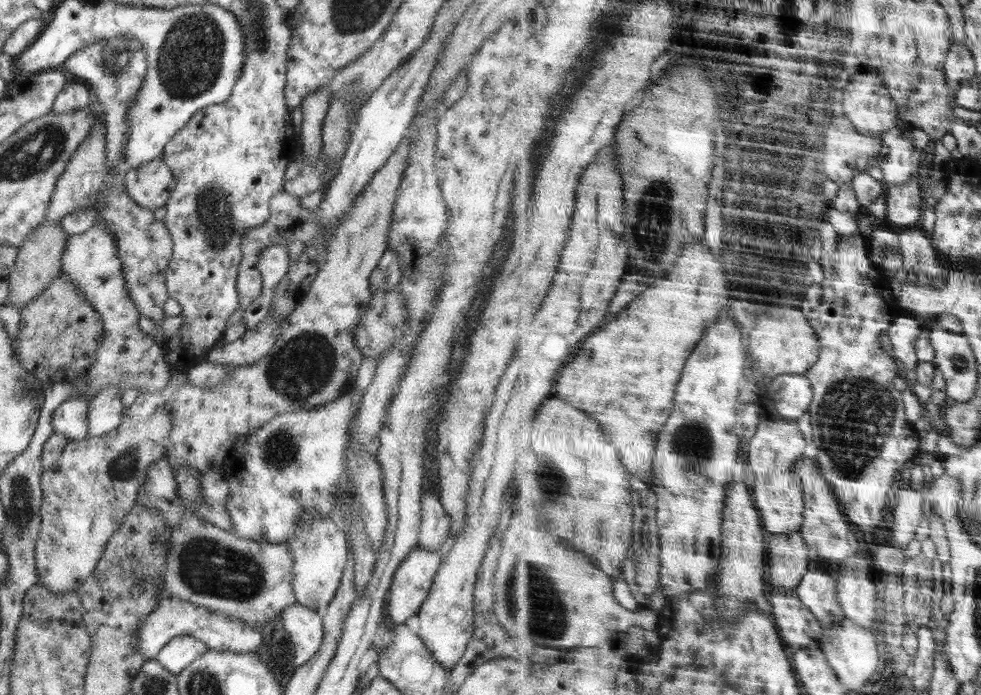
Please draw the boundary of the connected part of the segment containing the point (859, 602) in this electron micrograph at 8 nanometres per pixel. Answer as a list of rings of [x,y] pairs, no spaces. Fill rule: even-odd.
[[[858,554],[850,558],[844,566],[840,576],[840,604],[845,610],[847,618],[856,624],[870,628],[878,620],[878,588],[870,576],[870,562]]]

